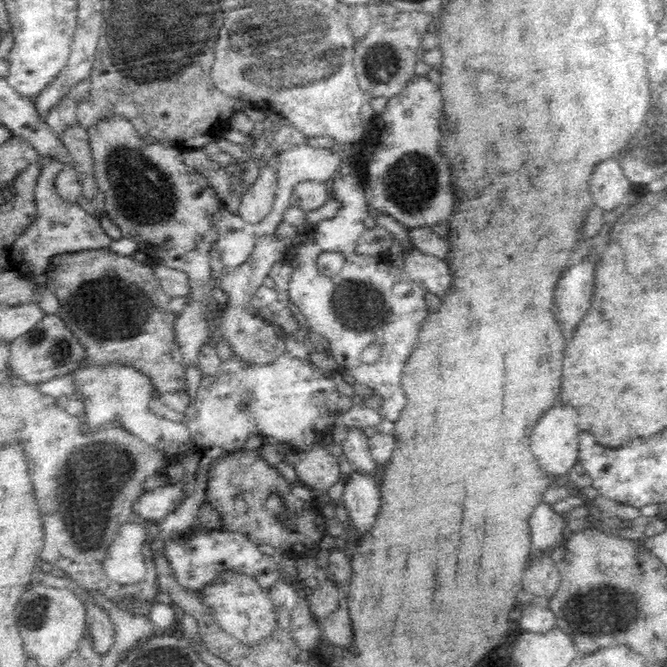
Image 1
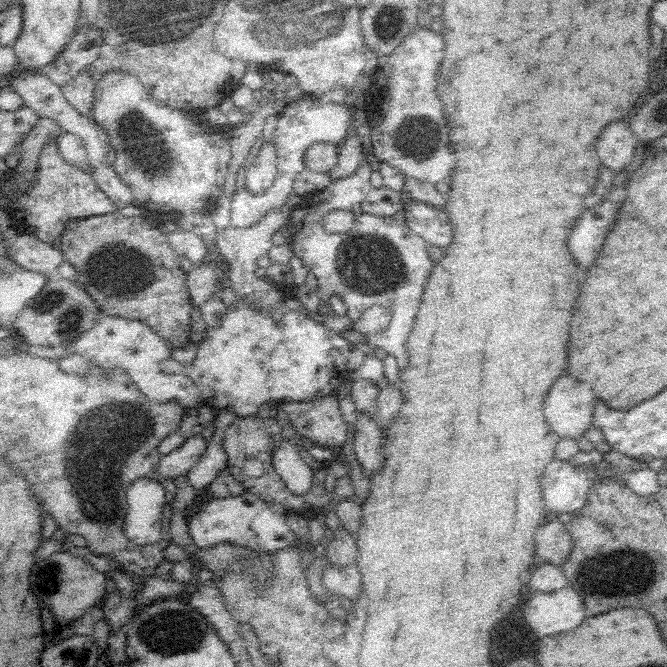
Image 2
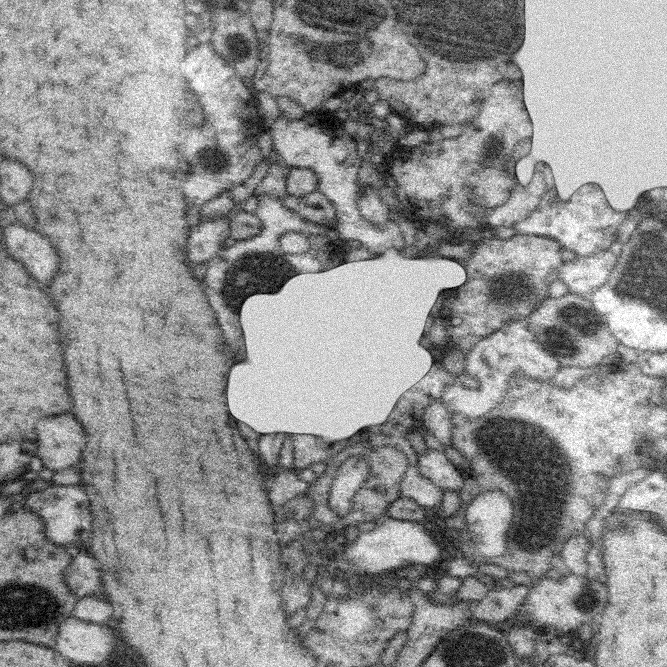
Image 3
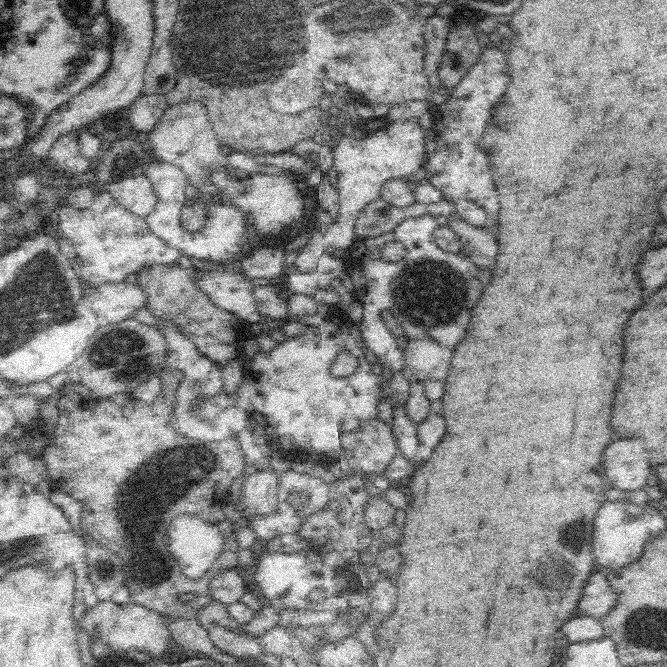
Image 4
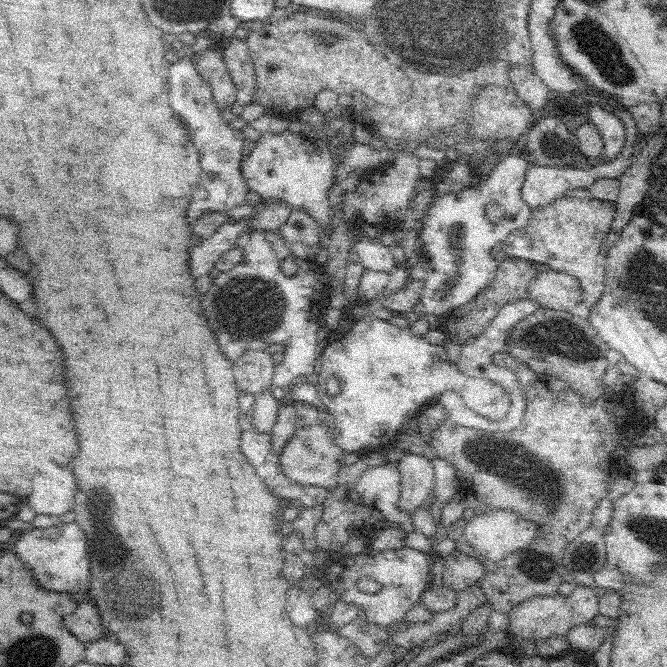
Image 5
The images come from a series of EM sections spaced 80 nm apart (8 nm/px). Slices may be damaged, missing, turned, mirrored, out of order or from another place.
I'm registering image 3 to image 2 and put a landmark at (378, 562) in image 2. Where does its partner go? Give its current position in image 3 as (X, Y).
(259, 587)

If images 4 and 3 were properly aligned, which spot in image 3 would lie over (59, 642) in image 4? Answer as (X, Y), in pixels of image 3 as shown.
(622, 616)

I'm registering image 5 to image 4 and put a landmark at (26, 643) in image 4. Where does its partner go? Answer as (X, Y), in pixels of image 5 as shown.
(662, 632)

